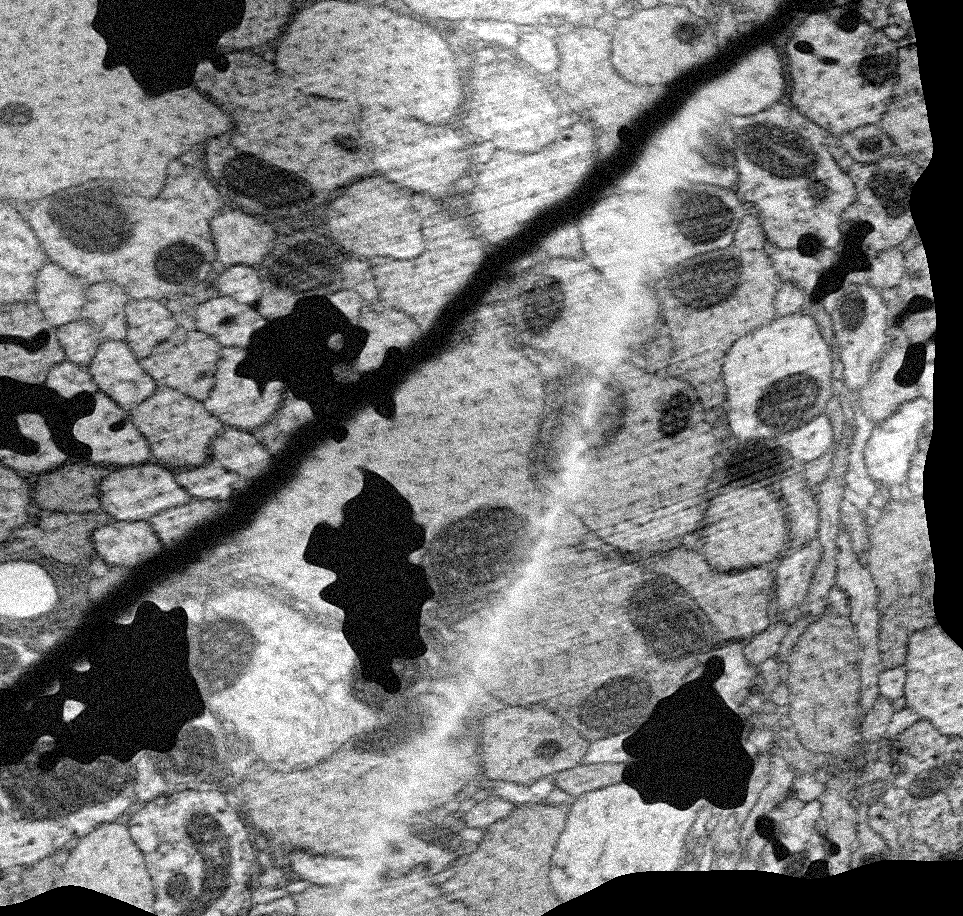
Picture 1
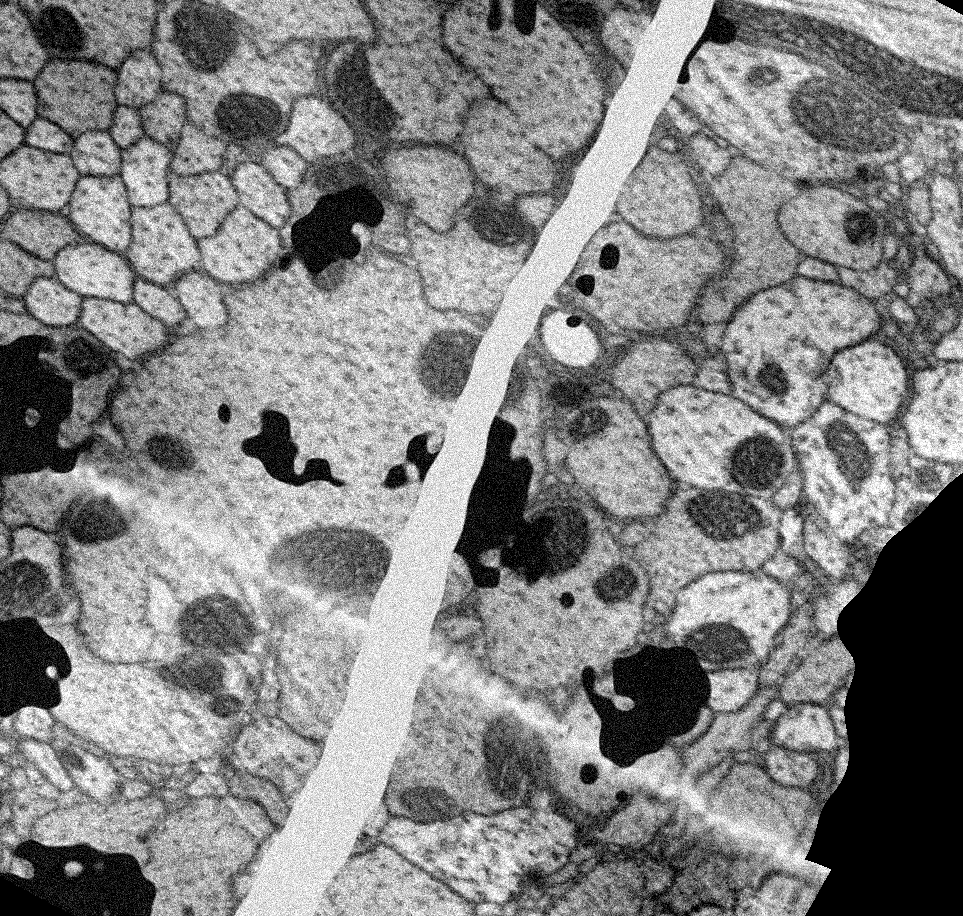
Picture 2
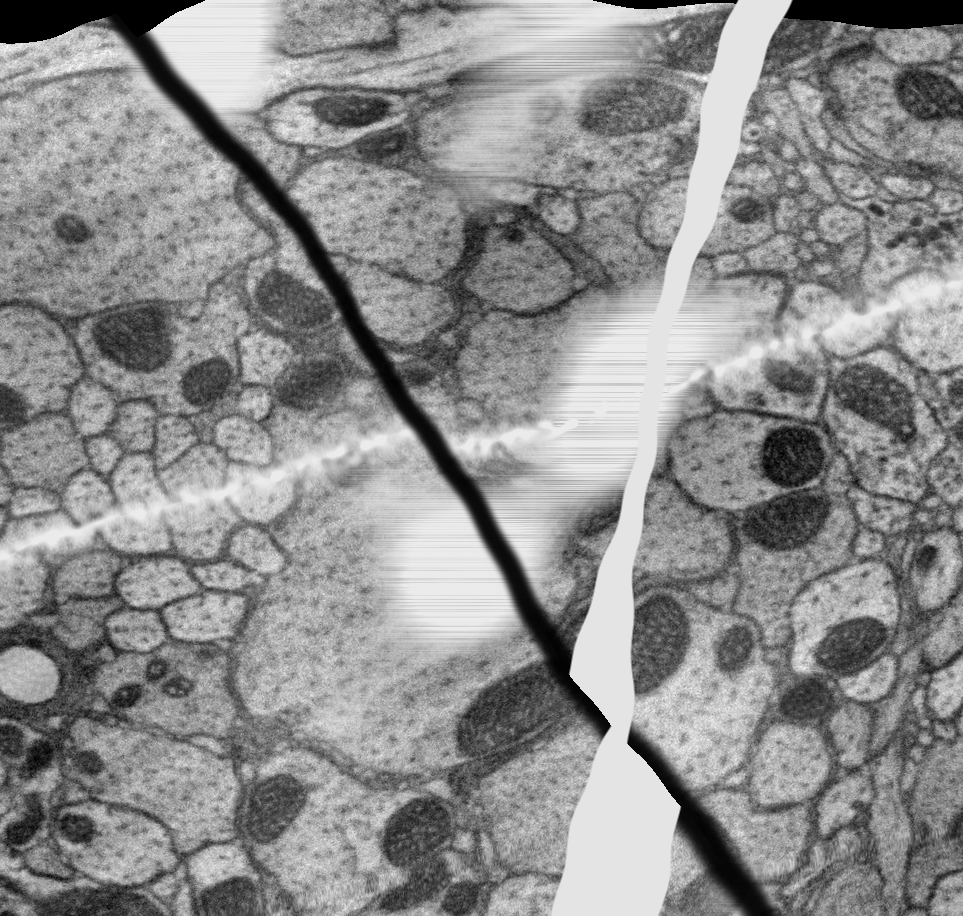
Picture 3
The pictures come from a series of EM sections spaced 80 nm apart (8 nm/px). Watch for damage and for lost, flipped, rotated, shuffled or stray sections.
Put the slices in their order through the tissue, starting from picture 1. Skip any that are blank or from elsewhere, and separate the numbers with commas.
1, 3, 2

